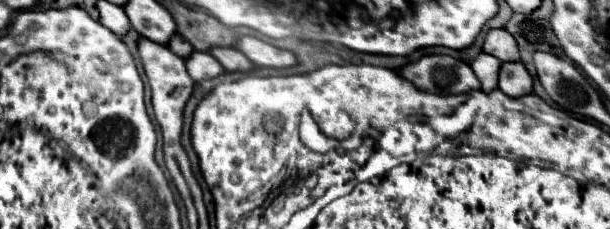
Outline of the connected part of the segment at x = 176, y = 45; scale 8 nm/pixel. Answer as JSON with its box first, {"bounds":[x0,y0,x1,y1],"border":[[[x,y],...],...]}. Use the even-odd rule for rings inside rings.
{"bounds":[167,34,193,58],"border":[[[173,34],[167,46],[169,46],[169,50],[173,50],[181,58],[187,58],[193,52],[193,46],[187,40],[183,40],[183,36],[179,36],[179,34]]]}

